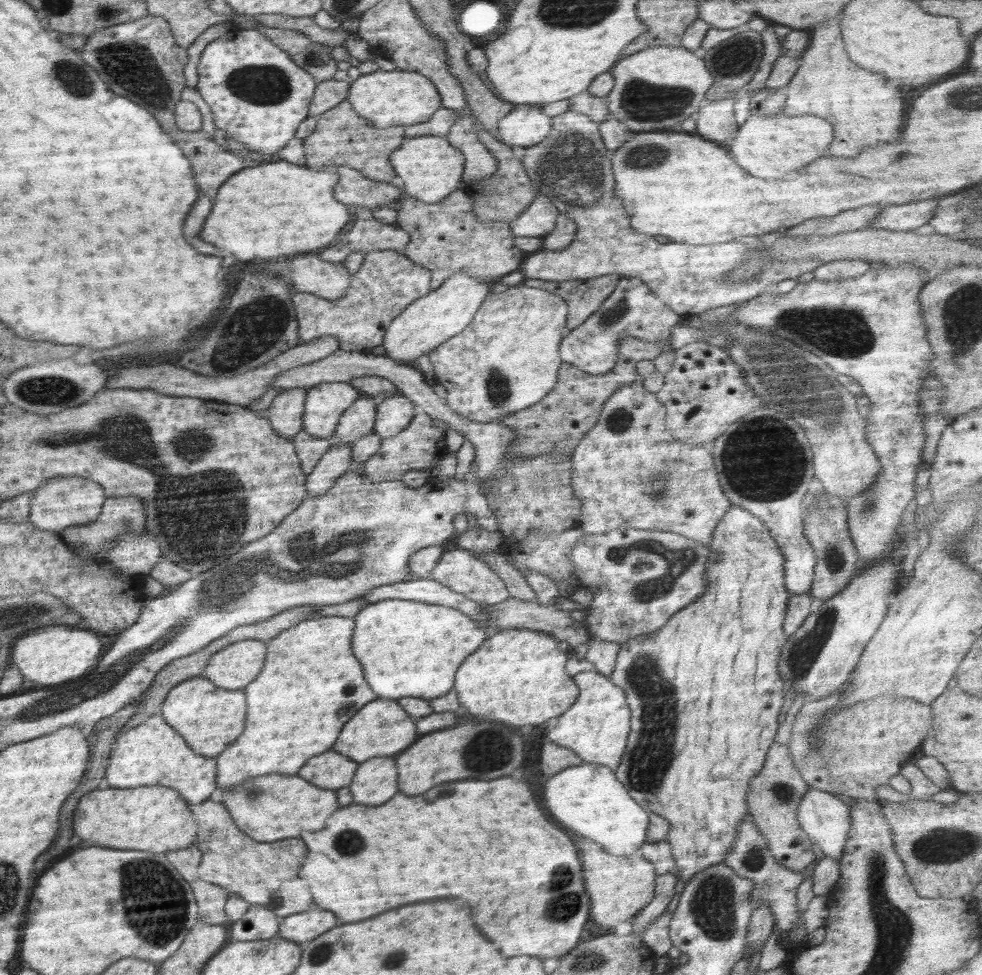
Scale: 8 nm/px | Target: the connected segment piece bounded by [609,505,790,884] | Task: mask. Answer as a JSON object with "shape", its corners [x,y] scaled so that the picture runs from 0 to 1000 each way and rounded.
{"shape":[[[744,519],[745,521],[741,521],[743,525],[737,527],[737,531],[731,536],[729,544],[725,546],[725,552],[721,557],[723,572],[719,576],[719,591],[717,591],[723,599],[723,601],[719,601],[721,605],[711,615],[707,615],[705,619],[701,619],[699,624],[688,628],[684,635],[680,636],[680,639],[669,648],[653,651],[648,655],[632,659],[625,687],[620,692],[621,698],[634,707],[637,721],[640,721],[643,730],[642,753],[640,753],[636,773],[631,784],[625,789],[625,795],[640,810],[640,815],[644,816],[648,824],[659,832],[666,833],[666,835],[680,841],[682,854],[679,855],[678,863],[682,866],[687,890],[690,890],[687,898],[697,907],[701,907],[711,894],[715,894],[727,886],[737,885],[737,880],[741,878],[741,874],[749,862],[752,845],[758,841],[758,837],[763,833],[760,814],[764,808],[764,800],[774,794],[778,781],[780,781],[782,768],[789,761],[788,757],[793,744],[792,734],[794,734],[800,709],[794,698],[794,691],[792,691],[793,672],[801,656],[801,652],[797,648],[800,618],[802,618],[804,610],[798,595],[798,575],[800,574],[792,562],[792,556],[784,550],[782,542],[778,539],[778,535],[774,535],[774,531],[770,531],[766,525],[762,525],[758,521]]]}

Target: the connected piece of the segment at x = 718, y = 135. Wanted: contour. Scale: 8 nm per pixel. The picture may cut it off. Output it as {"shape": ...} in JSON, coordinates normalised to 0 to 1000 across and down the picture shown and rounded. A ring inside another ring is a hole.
{"shape":[[[741,99],[731,104],[717,105],[717,111],[713,113],[713,121],[709,121],[709,134],[713,139],[717,139],[718,144],[727,144],[727,146],[741,146],[743,137],[749,135],[749,123],[747,121],[747,105],[753,102],[749,99]]]}

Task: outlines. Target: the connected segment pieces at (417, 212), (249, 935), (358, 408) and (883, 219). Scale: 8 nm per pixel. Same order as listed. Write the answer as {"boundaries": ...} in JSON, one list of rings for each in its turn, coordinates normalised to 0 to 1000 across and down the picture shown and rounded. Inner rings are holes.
{"boundaries":[[[[464,194],[460,199],[456,199],[452,205],[449,207],[442,208],[442,209],[433,209],[422,202],[411,201],[408,204],[409,213],[404,217],[404,229],[403,231],[409,236],[415,238],[418,240],[418,247],[415,247],[415,252],[413,252],[413,257],[411,257],[411,262],[415,264],[420,269],[435,275],[439,279],[439,289],[438,289],[438,296],[444,297],[446,296],[451,290],[452,287],[455,287],[460,281],[478,281],[480,285],[484,285],[484,287],[488,287],[489,289],[497,290],[499,288],[501,291],[504,290],[506,287],[509,287],[510,284],[517,282],[519,279],[527,278],[531,274],[531,267],[532,267],[532,256],[530,254],[525,254],[523,252],[523,244],[519,234],[519,229],[517,228],[489,228],[487,225],[484,224],[484,219],[477,219],[475,217],[475,213],[479,213],[481,215],[482,209],[481,205],[479,205],[479,200],[475,199],[474,195],[466,195]]],[[[259,929],[244,944],[235,947],[232,968],[279,962],[285,947],[285,942],[277,937],[273,931]]],[[[368,404],[348,425],[338,448],[338,455],[354,455],[379,444],[383,432],[381,406]]],[[[956,202],[945,203],[919,211],[900,213],[886,234],[890,236],[931,237],[951,223]]]]}

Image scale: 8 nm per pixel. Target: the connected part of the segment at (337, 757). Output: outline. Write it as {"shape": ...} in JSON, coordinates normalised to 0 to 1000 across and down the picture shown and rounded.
{"shape":[[[336,769],[326,775],[316,777],[310,788],[305,788],[305,796],[310,796],[316,804],[326,808],[350,808],[358,802],[366,783],[354,778],[352,775]]]}

